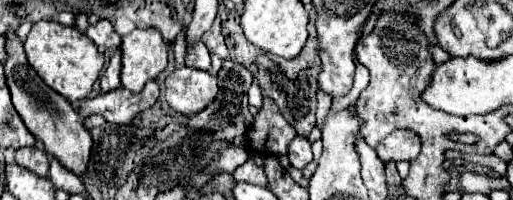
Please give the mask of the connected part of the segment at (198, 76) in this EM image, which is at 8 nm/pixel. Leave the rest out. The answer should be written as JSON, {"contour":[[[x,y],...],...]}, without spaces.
{"contour":[[[176,68],[166,78],[166,102],[172,110],[190,116],[204,110],[218,94],[216,76],[198,68]]]}

